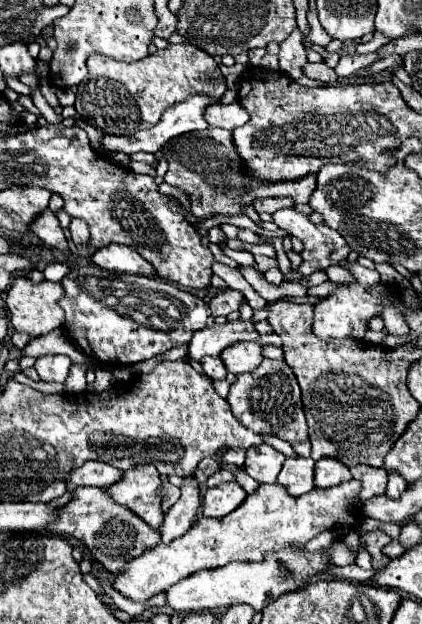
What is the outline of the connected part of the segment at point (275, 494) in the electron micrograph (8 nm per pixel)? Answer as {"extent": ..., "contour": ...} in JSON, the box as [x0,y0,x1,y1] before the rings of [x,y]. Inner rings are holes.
{"extent":[114,481,360,601],"contour":[[[348,481],[332,489],[312,489],[302,497],[292,497],[282,485],[260,485],[254,495],[222,519],[202,517],[194,527],[172,543],[160,543],[144,555],[132,559],[114,579],[114,589],[132,601],[148,601],[150,597],[166,591],[172,583],[194,575],[200,569],[214,569],[232,561],[260,561],[270,551],[296,551],[304,549],[312,537],[326,529],[352,529],[356,523],[356,495],[360,493],[358,481]]]}

